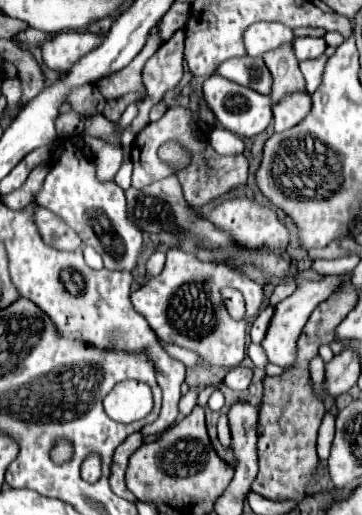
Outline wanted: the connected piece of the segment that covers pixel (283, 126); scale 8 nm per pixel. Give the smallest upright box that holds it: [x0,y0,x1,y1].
[274,94,310,132]

